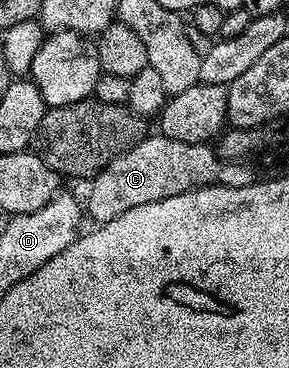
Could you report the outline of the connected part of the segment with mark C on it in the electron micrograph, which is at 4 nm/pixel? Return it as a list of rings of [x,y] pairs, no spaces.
[[[162,135],[144,136],[129,151],[114,157],[95,174],[90,182],[91,190],[85,197],[85,209],[95,223],[111,221],[133,207],[153,203],[157,199],[169,199],[190,189],[202,189],[205,185],[232,185],[245,187],[257,180],[255,169],[246,160],[224,161],[207,143],[181,143]]]

